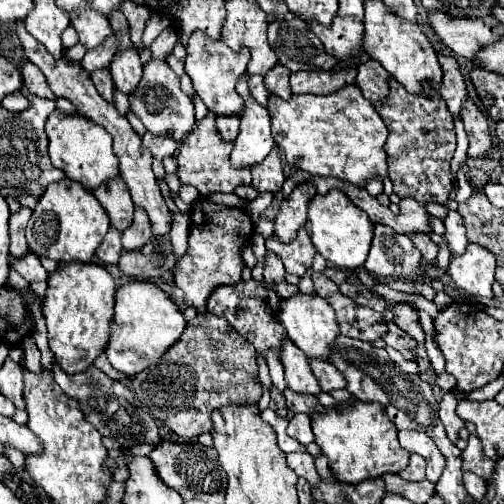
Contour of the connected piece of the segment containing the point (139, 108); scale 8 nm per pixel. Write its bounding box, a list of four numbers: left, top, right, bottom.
[129,60,195,142]

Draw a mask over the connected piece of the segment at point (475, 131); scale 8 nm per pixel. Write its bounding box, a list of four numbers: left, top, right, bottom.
[463,100,491,158]

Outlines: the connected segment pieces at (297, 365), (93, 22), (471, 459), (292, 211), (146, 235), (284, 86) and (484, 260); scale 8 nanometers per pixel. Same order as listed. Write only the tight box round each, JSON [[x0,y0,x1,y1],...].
[[281,338,321,396],[71,10,113,50],[463,436,495,480],[273,184,317,244],[123,208,151,250],[265,64,293,100],[449,244,495,298]]

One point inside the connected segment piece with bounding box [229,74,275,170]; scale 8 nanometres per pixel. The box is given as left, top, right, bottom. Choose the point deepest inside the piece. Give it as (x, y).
(254, 142)

